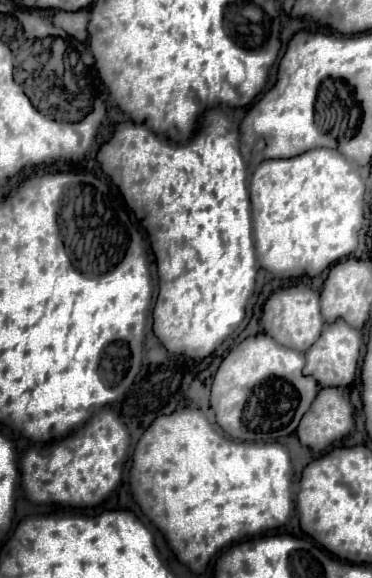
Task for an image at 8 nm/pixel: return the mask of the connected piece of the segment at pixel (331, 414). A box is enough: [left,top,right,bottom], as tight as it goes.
[296,387,352,451]

